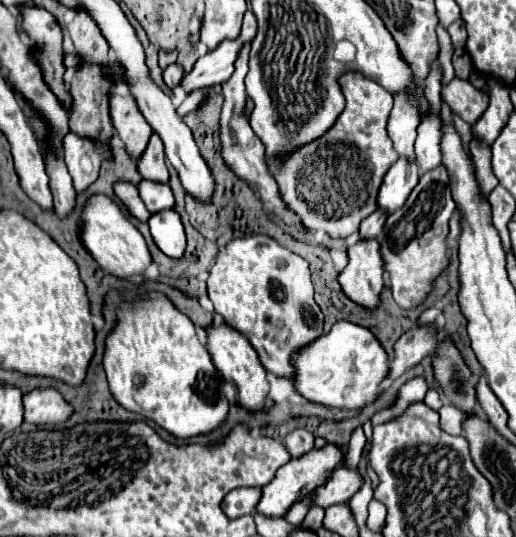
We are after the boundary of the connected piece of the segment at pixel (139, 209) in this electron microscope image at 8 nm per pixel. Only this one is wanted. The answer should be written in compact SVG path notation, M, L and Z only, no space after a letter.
M121 180L121 182L115 182L115 184L113 184L113 190L115 190L117 198L127 206L127 210L129 210L135 218L139 218L141 222L147 222L147 220L149 220L151 214L147 212L145 204L141 202L139 192L137 192L137 186L133 186L133 184Z

